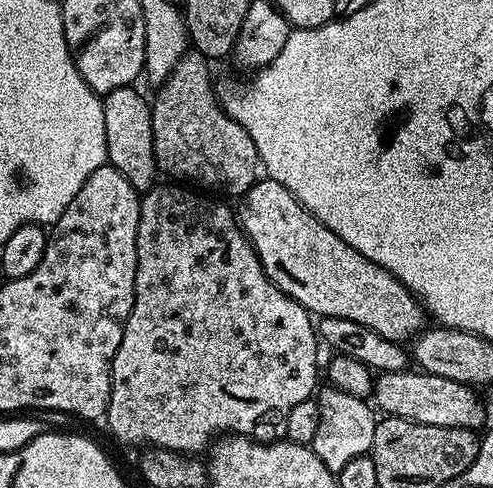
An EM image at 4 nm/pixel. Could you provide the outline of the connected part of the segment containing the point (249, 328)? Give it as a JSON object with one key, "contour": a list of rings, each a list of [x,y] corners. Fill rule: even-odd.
{"contour":[[[160,183],[158,186],[152,187],[150,191],[142,197],[139,206],[139,225],[137,226],[137,274],[135,275],[135,301],[133,302],[133,310],[127,319],[127,325],[123,331],[121,338],[121,346],[117,346],[117,354],[113,358],[113,366],[111,367],[111,397],[109,398],[109,406],[107,407],[107,415],[105,423],[111,427],[111,432],[123,444],[143,444],[153,448],[168,448],[171,452],[180,454],[199,454],[199,452],[208,447],[212,443],[213,438],[222,437],[224,434],[251,434],[254,428],[258,426],[262,420],[267,420],[270,416],[279,416],[286,418],[289,410],[293,410],[293,406],[297,406],[297,402],[305,402],[312,399],[313,388],[311,392],[311,355],[315,352],[315,344],[317,345],[317,328],[313,323],[312,313],[306,308],[301,307],[296,300],[289,298],[279,287],[263,273],[261,262],[257,258],[257,254],[253,250],[253,246],[247,241],[247,236],[243,229],[239,227],[239,222],[233,208],[227,204],[222,204],[219,200],[210,200],[207,196],[202,196],[202,191],[191,190],[195,192],[186,192],[186,187],[170,188],[169,185]]]}

